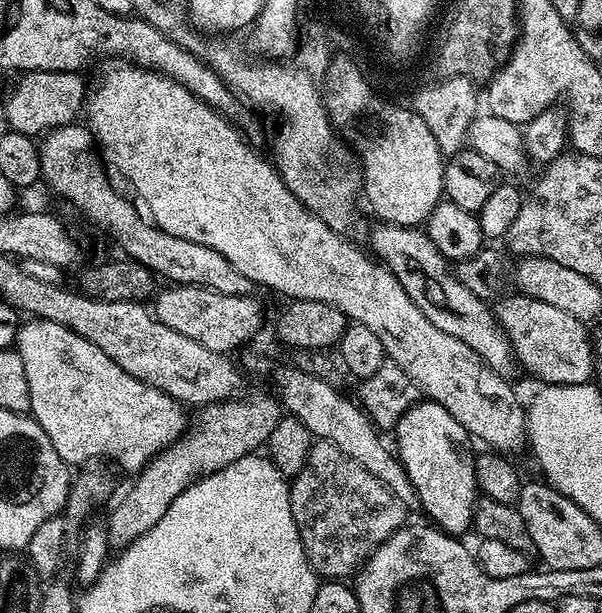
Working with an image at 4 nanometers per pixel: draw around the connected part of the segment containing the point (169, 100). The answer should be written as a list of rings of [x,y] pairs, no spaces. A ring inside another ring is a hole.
[[[121,60],[110,61],[106,66],[109,67],[102,72],[101,79],[97,82],[97,87],[94,90],[92,87],[88,91],[83,118],[90,132],[93,133],[96,145],[99,147],[104,161],[110,167],[113,165],[129,181],[130,188],[141,197],[142,203],[140,202],[140,205],[142,207],[145,205],[149,209],[147,214],[153,225],[171,236],[179,236],[179,240],[191,240],[195,244],[203,244],[207,248],[215,248],[215,252],[221,253],[222,256],[227,256],[227,260],[231,260],[231,264],[235,268],[239,268],[239,272],[243,272],[243,276],[247,276],[247,280],[257,283],[258,287],[265,289],[266,286],[267,289],[274,290],[277,294],[286,294],[286,299],[289,300],[299,298],[303,300],[319,300],[323,304],[331,304],[335,308],[339,308],[350,323],[366,325],[367,328],[371,328],[371,331],[375,332],[379,336],[379,340],[382,341],[388,361],[399,364],[399,368],[403,368],[403,372],[407,372],[407,376],[411,376],[411,380],[415,380],[415,384],[421,389],[422,395],[428,401],[437,402],[443,408],[447,408],[447,412],[451,412],[451,416],[455,416],[455,420],[459,420],[459,424],[463,424],[465,431],[476,439],[478,443],[480,443],[479,441],[486,442],[489,445],[486,447],[492,448],[497,452],[510,452],[509,450],[521,449],[524,451],[526,449],[527,410],[523,402],[521,406],[516,392],[509,387],[510,383],[498,376],[478,354],[471,352],[471,348],[467,348],[467,344],[463,344],[463,340],[455,340],[455,336],[447,336],[447,332],[439,332],[439,328],[435,328],[435,324],[431,324],[431,320],[427,320],[427,316],[423,316],[423,312],[419,312],[419,308],[411,300],[411,296],[407,296],[403,284],[399,284],[397,277],[386,266],[380,261],[374,260],[368,253],[365,255],[359,247],[353,246],[357,244],[354,244],[350,239],[342,238],[341,235],[336,234],[331,228],[327,228],[327,224],[323,224],[323,220],[319,220],[319,216],[311,213],[285,187],[283,180],[277,174],[277,167],[273,165],[272,161],[266,155],[264,158],[263,155],[256,154],[249,147],[252,145],[246,141],[240,129],[234,123],[230,122],[224,114],[220,114],[217,110],[212,110],[203,100],[195,97],[190,90],[183,88],[183,84],[179,84],[175,79],[167,77],[166,74],[160,74],[154,70],[145,70],[142,66],[126,64]]]

